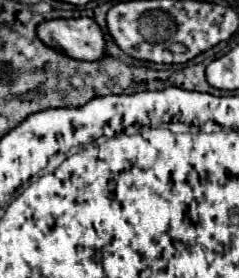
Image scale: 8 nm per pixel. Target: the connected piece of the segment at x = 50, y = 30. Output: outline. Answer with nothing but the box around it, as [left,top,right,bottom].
[37,17,105,61]

